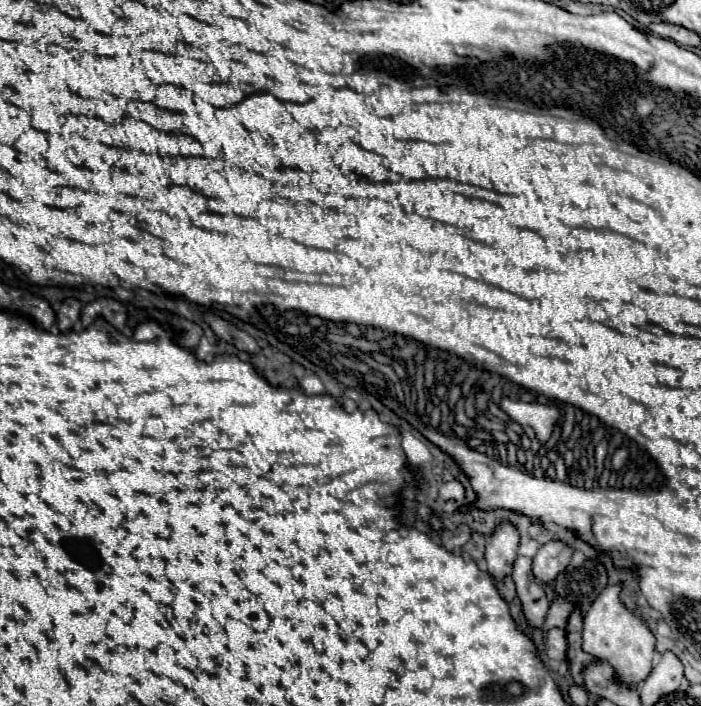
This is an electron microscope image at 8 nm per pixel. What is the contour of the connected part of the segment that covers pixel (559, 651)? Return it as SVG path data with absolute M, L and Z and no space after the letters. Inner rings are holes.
M553 628L549 632L545 652L547 652L549 660L557 660L557 662L563 662L565 660L565 652L567 652L567 636L565 636L565 630Z

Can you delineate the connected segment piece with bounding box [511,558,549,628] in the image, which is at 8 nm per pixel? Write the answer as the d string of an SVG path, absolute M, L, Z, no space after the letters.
M517 558L513 564L511 578L517 586L517 596L523 604L523 614L525 614L527 624L531 628L541 628L545 618L547 618L549 602L545 598L543 586L539 586L533 578L531 558Z

